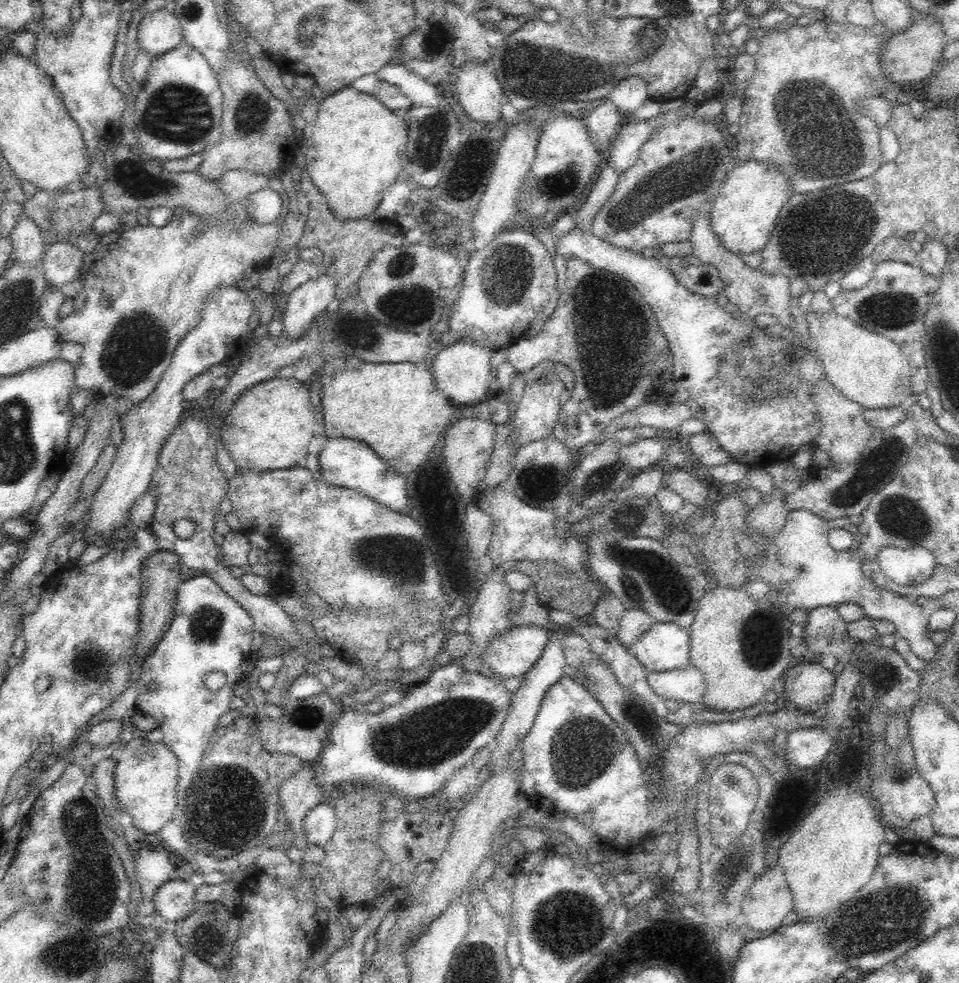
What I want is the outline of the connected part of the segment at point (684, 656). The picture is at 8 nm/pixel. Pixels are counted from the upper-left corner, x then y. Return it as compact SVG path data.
M655 622L639 639L628 646L630 652L645 666L646 670L664 672L690 666L689 629L682 628L673 622Z

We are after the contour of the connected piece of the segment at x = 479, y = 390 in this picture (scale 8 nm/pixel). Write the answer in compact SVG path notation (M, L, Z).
M452 340L436 355L431 370L437 383L438 390L454 404L454 406L468 406L488 399L490 392L494 392L490 358L495 352L483 344L471 340Z

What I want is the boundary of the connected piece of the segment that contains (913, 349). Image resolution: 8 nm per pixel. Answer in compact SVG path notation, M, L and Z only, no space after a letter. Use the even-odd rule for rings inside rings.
M892 259L878 261L872 278L859 290L842 290L832 299L834 313L848 317L852 322L888 336L900 347L910 368L911 391L915 397L925 392L929 386L929 371L925 362L922 338L926 311L932 304L932 298L940 287L941 277L928 275L921 268Z

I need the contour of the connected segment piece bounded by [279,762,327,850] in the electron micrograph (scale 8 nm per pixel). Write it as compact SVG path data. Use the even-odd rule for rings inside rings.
M306 762L279 789L279 803L287 818L288 828L295 834L294 845L306 850L307 838L302 832L302 820L317 804L324 802L324 789L316 783L315 764Z

